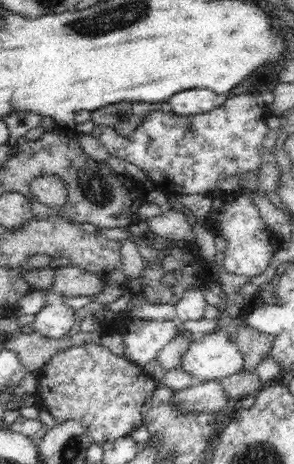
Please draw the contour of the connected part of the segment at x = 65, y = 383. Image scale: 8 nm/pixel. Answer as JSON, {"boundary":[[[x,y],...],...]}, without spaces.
{"boundary":[[[94,343],[72,346],[57,352],[37,372],[38,385],[34,395],[41,400],[41,409],[50,412],[56,422],[79,420],[86,434],[94,443],[105,443],[130,436],[144,420],[150,410],[150,402],[157,386],[154,376],[149,375],[145,367],[134,364],[125,357],[116,356],[108,348]]]}

